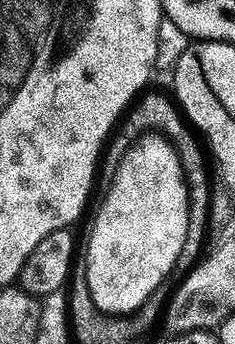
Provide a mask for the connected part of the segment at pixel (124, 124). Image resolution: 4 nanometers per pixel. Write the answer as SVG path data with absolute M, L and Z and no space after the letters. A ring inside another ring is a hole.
M148 90L143 93L129 107L126 115L119 121L118 127L113 131L103 153L98 169L99 175L104 178L111 178L116 168L120 164L120 159L128 152L128 149L140 139L141 136L149 134L159 134L168 141L169 144L175 148L178 158L180 159L180 165L184 171L184 180L188 183L188 237L186 242L182 246L182 255L184 255L184 266L180 270L181 273L187 274L198 261L201 259L202 253L205 251L204 248L204 232L206 233L206 188L204 192L204 156L206 160L206 152L202 147L201 141L194 135L193 129L186 123L185 117L182 115L179 107L171 99L168 100L160 92L152 92Z

